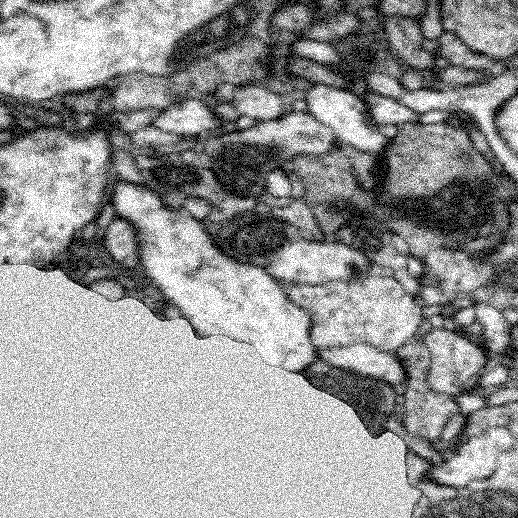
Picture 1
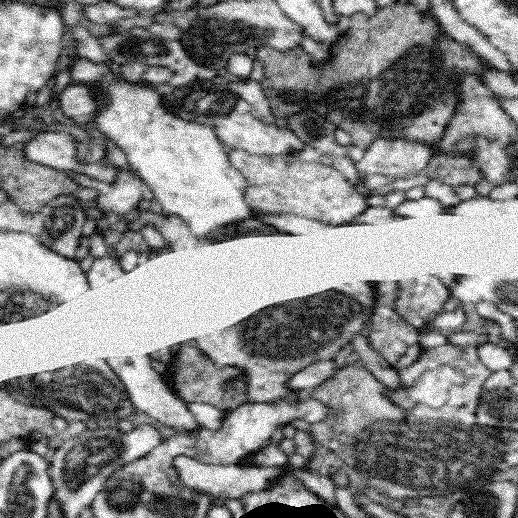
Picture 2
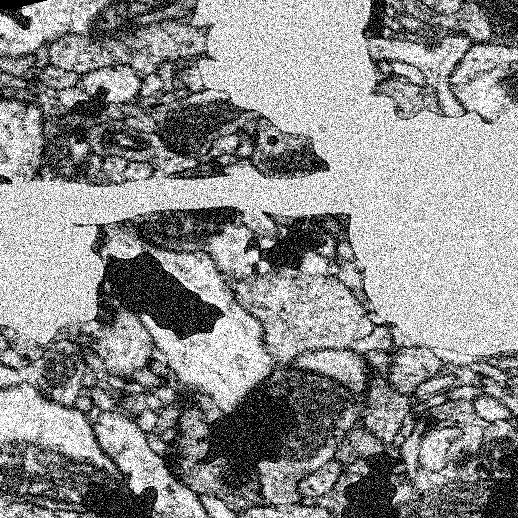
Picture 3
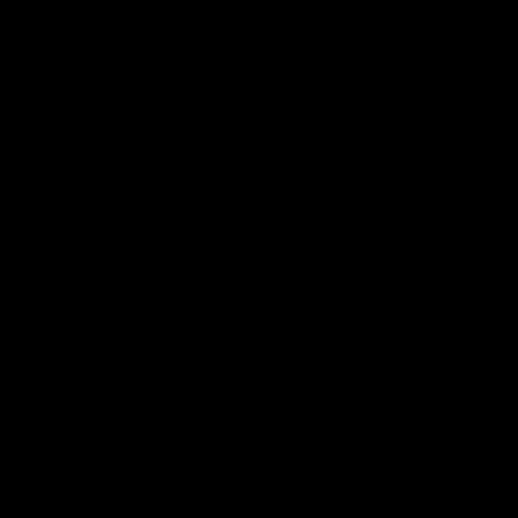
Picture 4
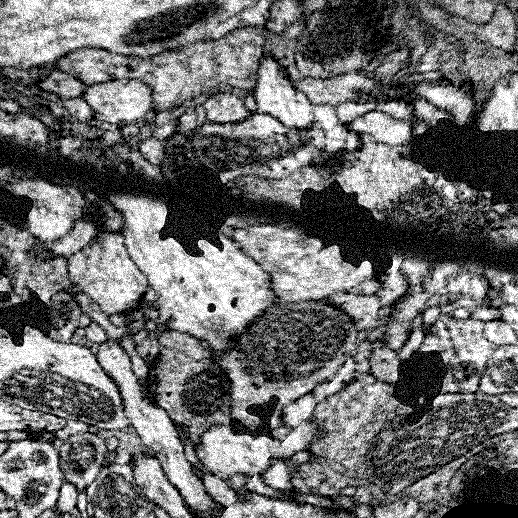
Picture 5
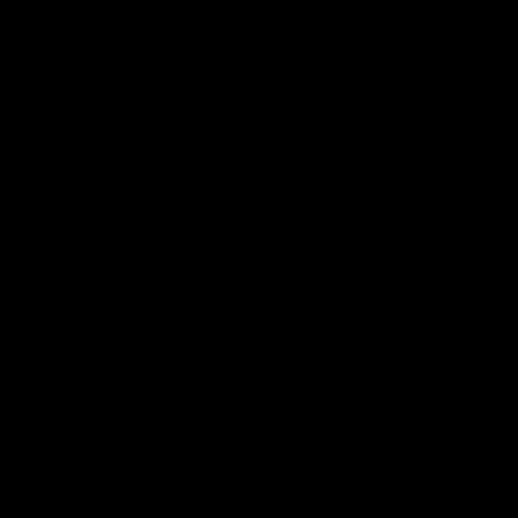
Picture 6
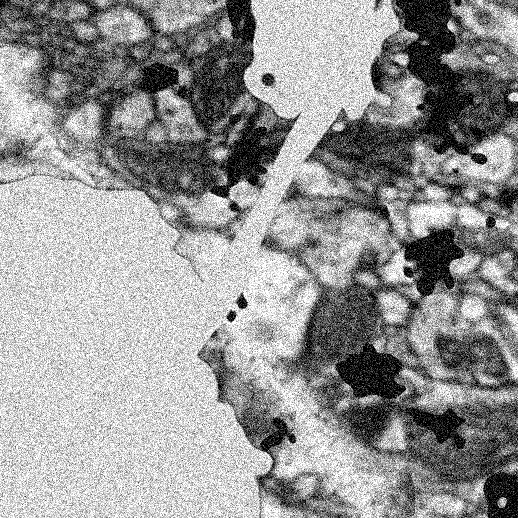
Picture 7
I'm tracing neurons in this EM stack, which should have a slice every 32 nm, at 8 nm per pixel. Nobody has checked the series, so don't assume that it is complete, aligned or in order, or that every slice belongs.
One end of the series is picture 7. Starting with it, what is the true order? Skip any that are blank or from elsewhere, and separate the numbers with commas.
7, 5, 3, 2, 1

